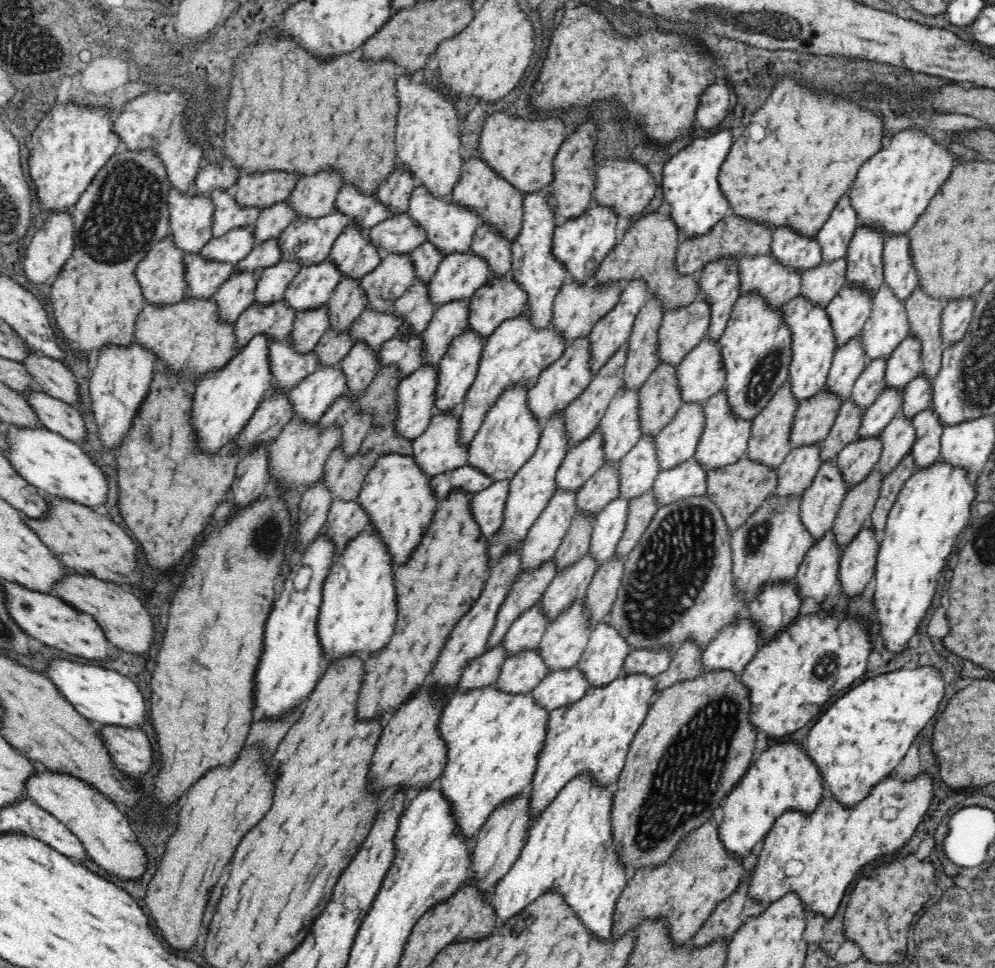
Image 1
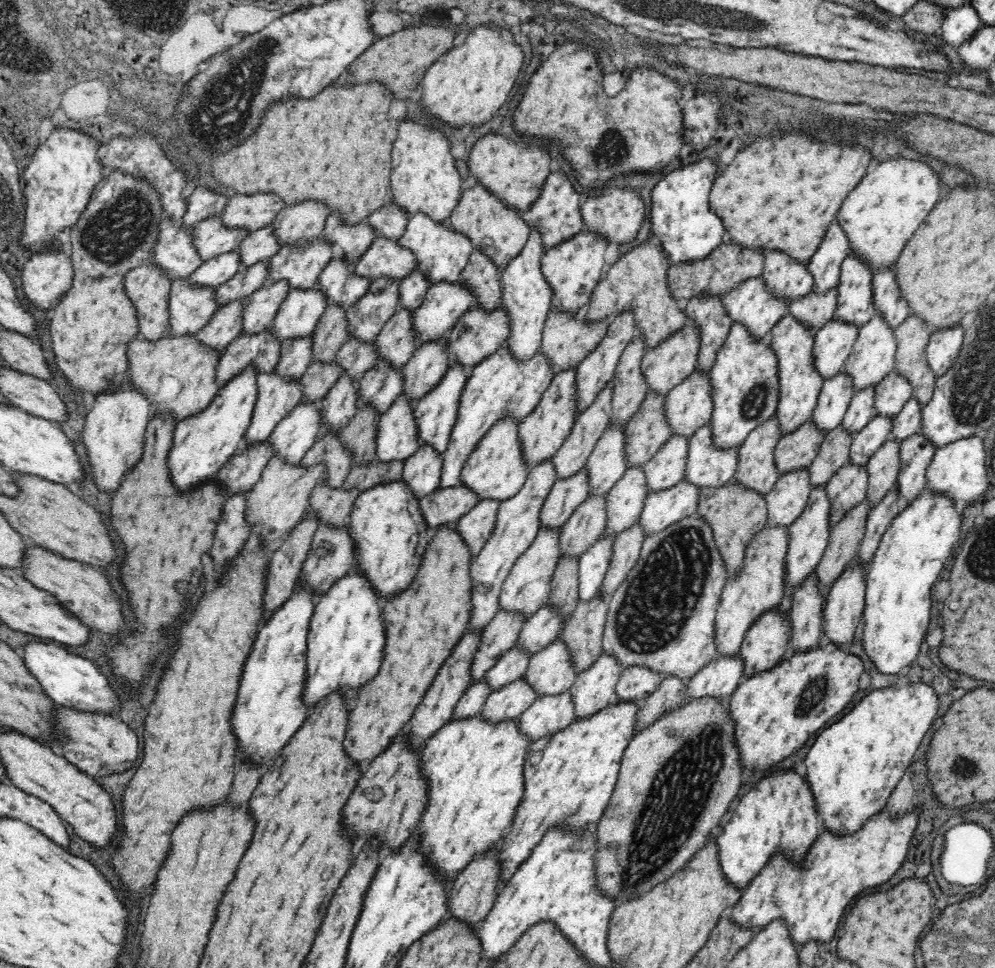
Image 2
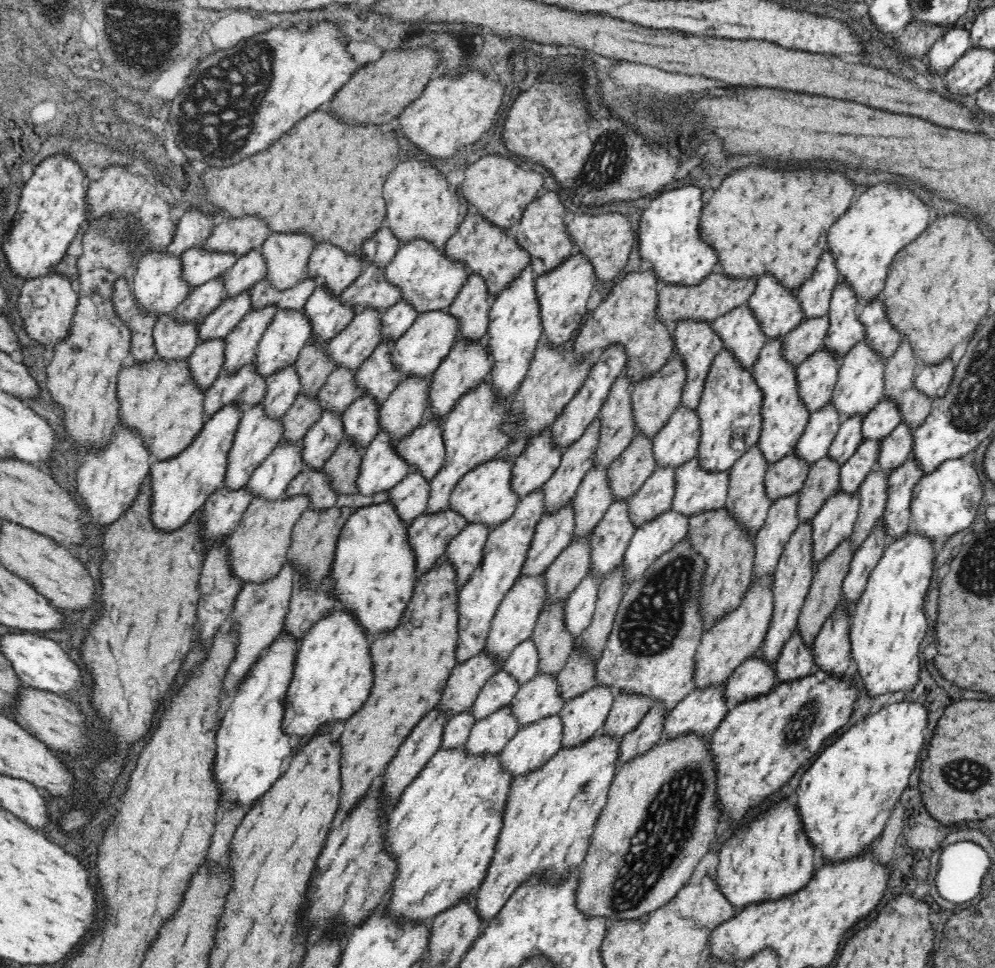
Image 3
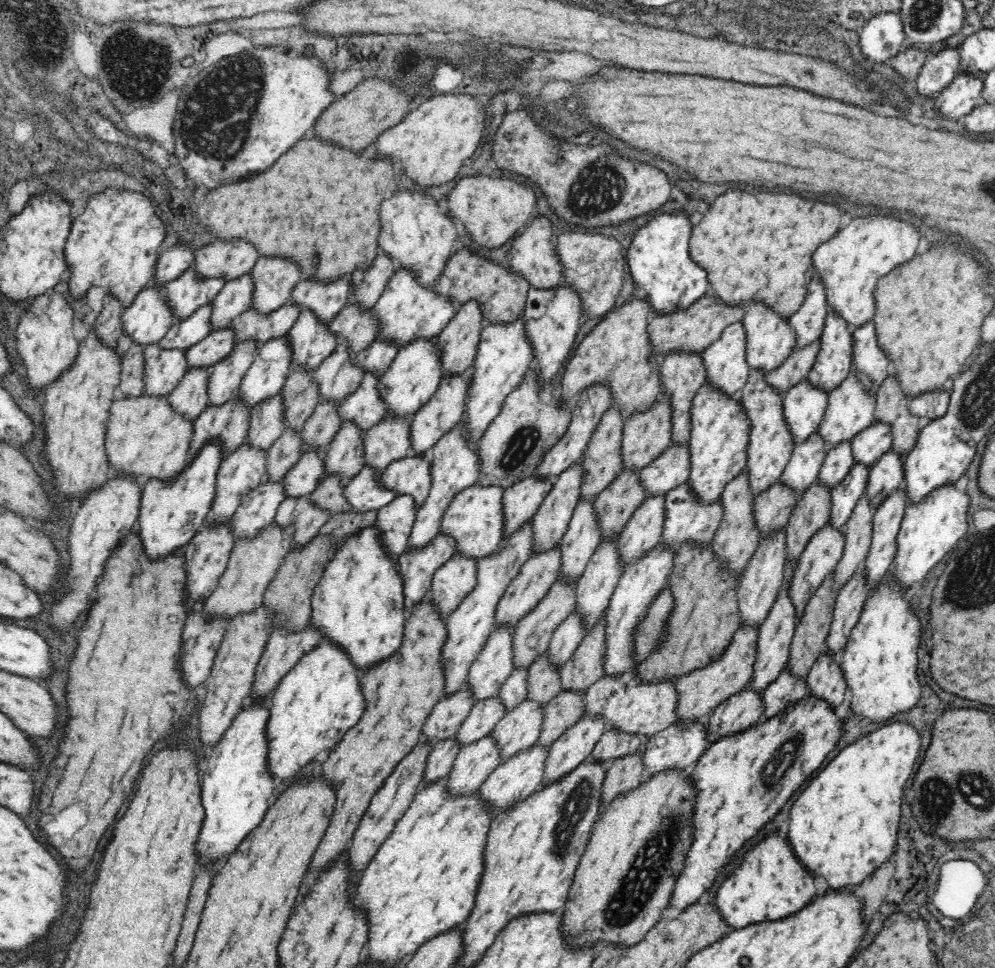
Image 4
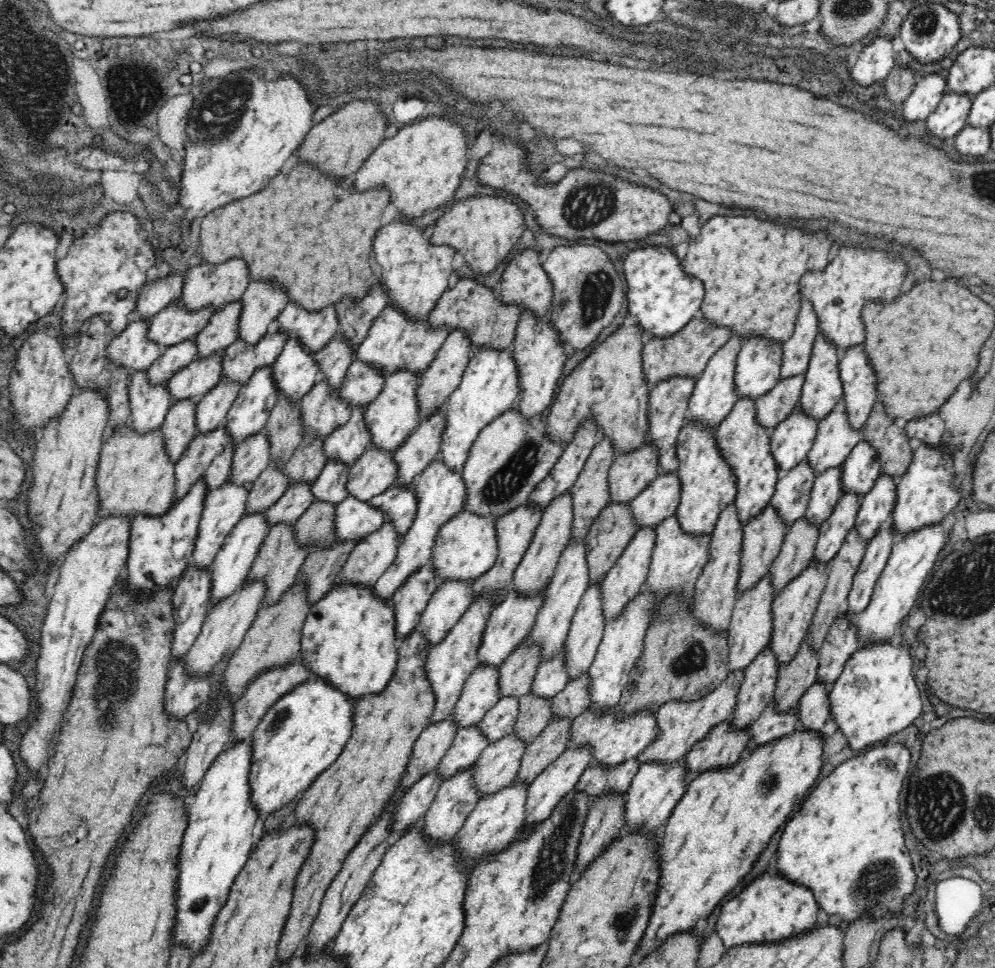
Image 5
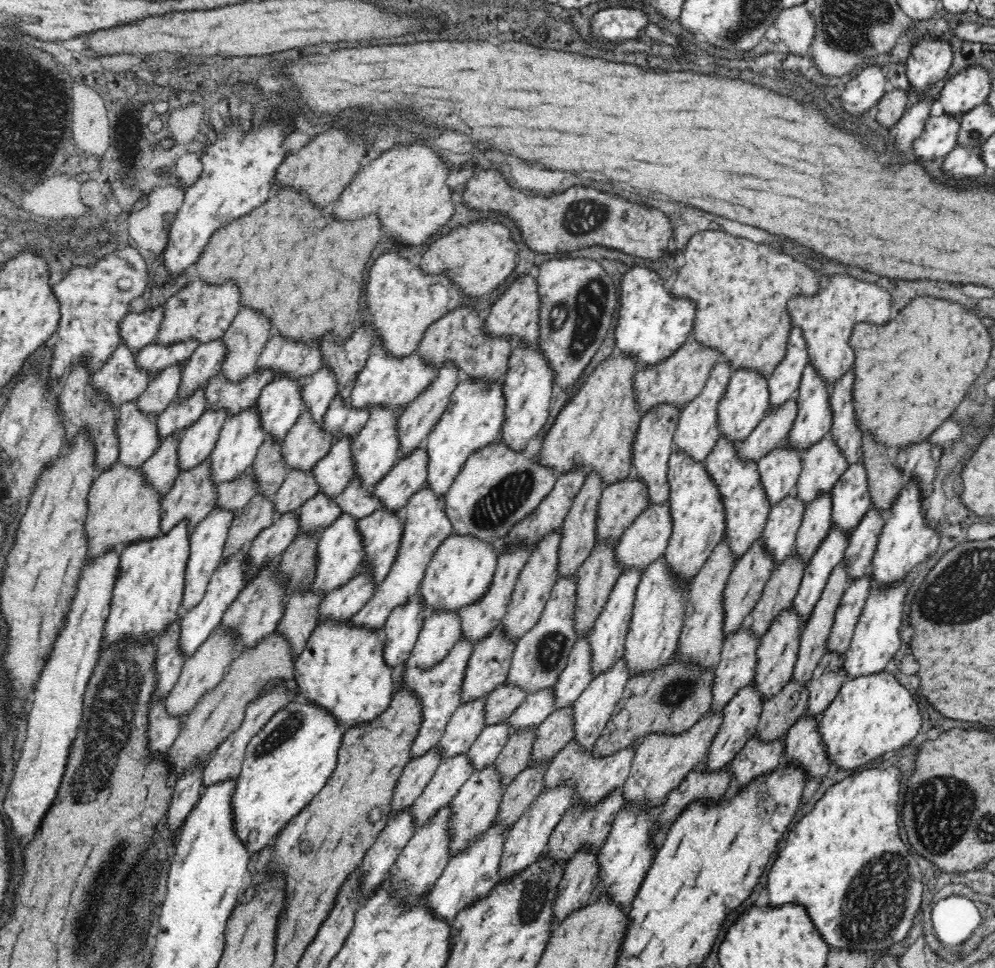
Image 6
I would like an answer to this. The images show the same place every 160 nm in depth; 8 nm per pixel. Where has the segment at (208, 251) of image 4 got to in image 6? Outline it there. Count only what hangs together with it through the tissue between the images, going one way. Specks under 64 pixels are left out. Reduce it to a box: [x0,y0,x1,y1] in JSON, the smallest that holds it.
[152,279,240,346]

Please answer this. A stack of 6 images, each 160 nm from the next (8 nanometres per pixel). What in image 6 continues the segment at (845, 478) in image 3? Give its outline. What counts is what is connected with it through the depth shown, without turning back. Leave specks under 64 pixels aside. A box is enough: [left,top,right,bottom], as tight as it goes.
[792,528,849,634]

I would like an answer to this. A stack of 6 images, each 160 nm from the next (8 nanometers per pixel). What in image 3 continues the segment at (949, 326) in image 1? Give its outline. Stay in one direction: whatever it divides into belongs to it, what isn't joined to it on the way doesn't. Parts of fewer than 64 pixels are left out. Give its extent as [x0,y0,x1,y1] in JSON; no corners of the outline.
[914,358,954,400]

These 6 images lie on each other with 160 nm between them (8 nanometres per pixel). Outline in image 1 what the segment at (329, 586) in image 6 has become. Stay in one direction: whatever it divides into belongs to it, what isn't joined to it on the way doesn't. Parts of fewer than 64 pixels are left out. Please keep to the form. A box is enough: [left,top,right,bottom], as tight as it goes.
[394,367,438,442]

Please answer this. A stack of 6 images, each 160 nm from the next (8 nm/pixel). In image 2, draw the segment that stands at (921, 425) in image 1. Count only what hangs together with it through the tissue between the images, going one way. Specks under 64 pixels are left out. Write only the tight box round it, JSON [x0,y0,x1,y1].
[895,432,936,508]

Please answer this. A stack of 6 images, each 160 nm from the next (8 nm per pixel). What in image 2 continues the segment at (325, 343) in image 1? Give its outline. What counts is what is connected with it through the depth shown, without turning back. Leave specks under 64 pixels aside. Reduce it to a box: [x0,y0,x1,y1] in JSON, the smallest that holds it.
[300,360,342,404]

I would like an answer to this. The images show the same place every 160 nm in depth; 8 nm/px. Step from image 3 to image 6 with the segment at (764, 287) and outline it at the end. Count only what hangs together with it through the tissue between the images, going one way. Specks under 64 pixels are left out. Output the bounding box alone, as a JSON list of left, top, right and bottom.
[718,369,768,447]

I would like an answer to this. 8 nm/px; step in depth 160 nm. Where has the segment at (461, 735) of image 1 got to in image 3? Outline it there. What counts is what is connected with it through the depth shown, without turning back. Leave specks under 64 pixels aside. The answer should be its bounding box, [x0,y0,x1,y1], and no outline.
[384,749,512,923]

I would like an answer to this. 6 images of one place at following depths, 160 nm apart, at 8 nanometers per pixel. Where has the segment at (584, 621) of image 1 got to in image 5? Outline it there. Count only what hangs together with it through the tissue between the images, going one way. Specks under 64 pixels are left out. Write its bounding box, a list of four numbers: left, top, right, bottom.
[472,733,525,801]

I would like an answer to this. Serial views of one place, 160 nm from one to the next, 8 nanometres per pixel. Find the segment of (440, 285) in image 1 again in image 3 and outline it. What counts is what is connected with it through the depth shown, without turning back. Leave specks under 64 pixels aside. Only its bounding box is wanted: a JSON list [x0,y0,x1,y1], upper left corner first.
[390,311,458,380]

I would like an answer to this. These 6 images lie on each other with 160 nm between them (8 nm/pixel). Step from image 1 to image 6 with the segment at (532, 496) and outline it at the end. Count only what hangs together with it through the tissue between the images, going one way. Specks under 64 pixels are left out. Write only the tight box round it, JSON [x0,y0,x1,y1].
[392,637,472,761]

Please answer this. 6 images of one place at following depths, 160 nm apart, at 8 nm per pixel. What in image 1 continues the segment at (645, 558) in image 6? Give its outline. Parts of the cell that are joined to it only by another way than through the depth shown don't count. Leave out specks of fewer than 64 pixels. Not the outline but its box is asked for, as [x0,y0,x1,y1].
[676,336,726,406]

